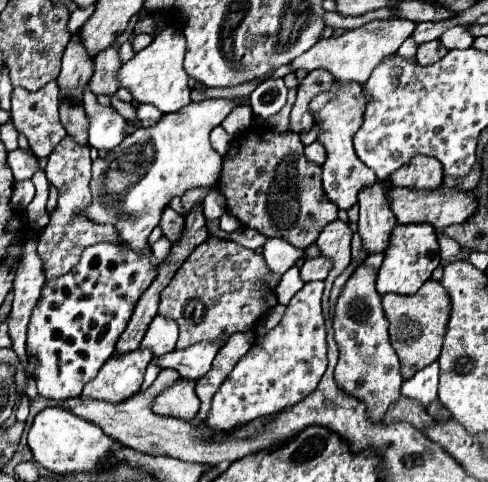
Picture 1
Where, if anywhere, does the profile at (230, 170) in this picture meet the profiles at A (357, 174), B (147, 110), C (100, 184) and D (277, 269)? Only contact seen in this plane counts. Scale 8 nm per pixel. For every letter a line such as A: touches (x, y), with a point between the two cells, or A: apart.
A: touches (324, 190)
B: apart
C: touches (220, 171)
D: touches (287, 240)

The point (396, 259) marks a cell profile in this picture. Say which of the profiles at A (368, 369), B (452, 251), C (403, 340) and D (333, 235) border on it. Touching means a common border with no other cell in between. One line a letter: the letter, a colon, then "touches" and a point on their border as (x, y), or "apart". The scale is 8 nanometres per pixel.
A: touches (375, 283)
B: touches (439, 249)
C: touches (407, 294)
D: apart

